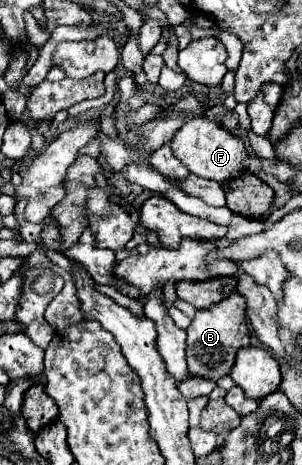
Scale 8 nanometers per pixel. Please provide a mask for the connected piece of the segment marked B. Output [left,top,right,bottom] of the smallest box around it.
[187,293,251,381]

